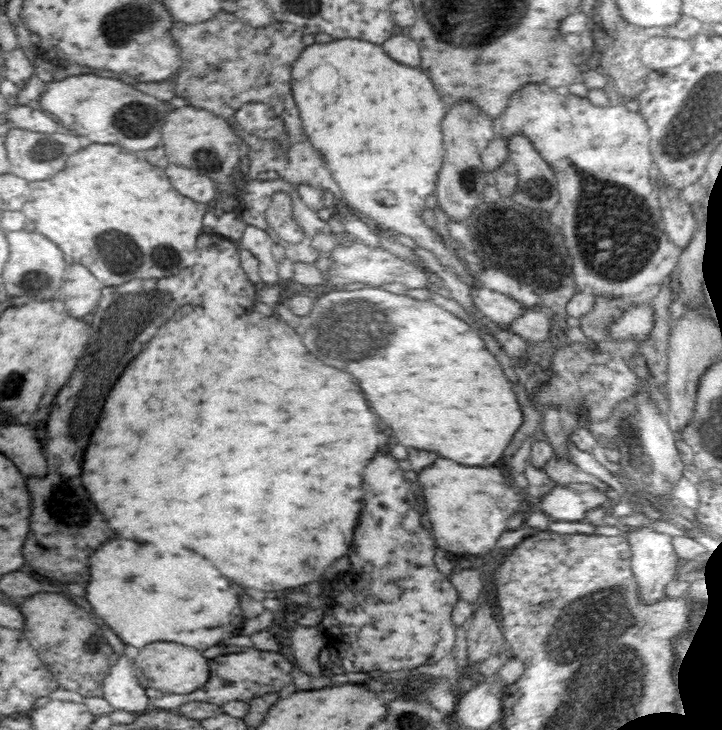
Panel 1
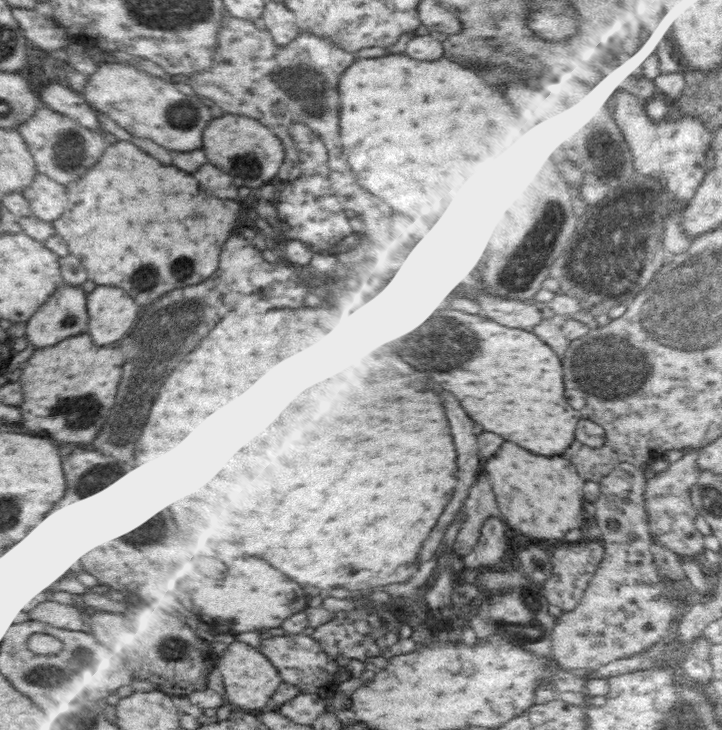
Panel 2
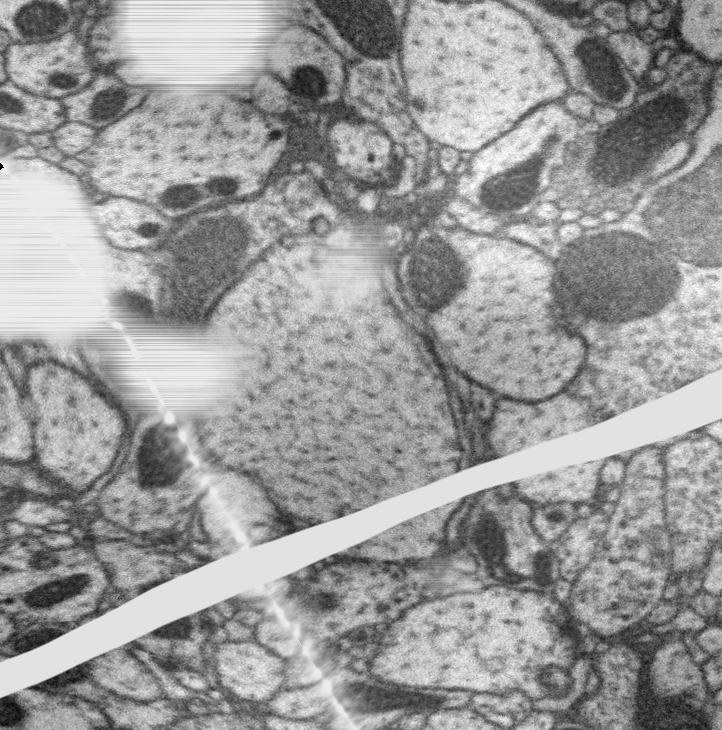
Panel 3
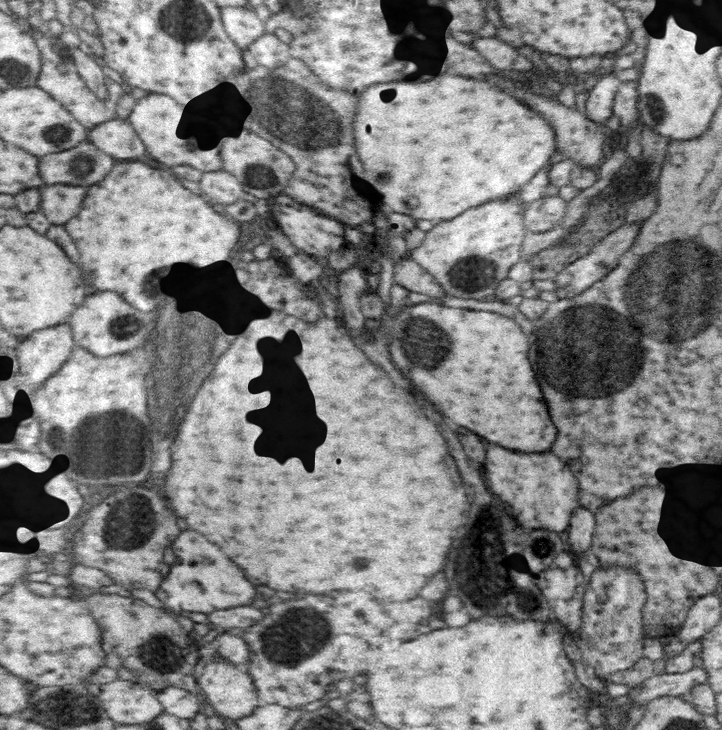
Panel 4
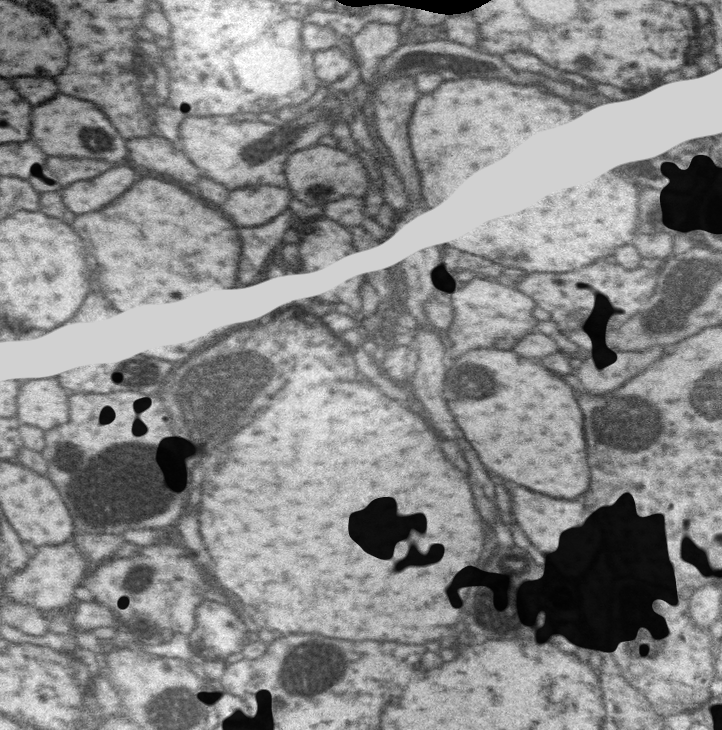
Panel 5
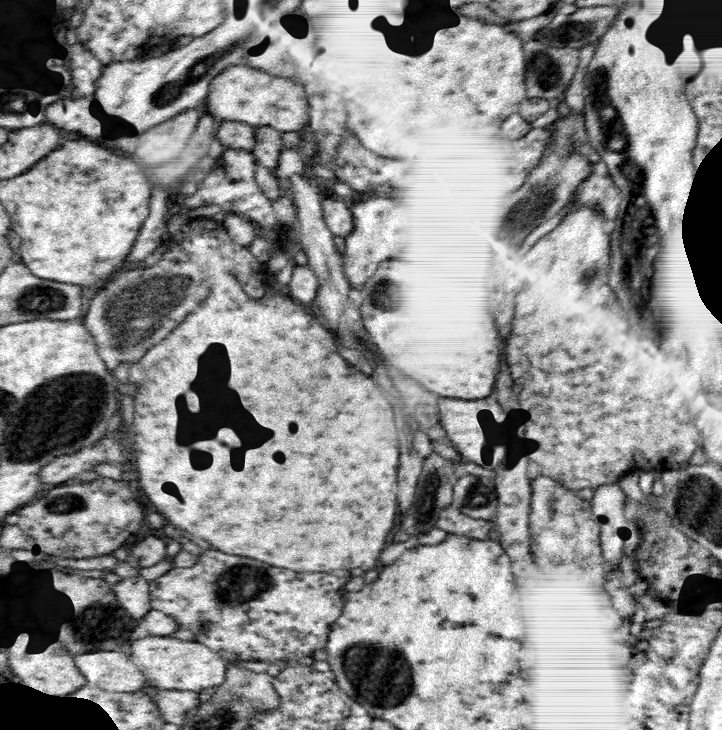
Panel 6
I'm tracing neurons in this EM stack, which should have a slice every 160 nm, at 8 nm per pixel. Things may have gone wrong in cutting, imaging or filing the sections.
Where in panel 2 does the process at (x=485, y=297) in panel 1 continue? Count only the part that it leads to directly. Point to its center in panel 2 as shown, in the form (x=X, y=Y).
(x=513, y=314)

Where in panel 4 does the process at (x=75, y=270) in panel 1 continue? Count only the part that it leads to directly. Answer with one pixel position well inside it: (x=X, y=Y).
(x=104, y=325)

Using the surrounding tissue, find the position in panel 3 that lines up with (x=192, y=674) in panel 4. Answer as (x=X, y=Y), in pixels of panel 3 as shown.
(x=205, y=656)

